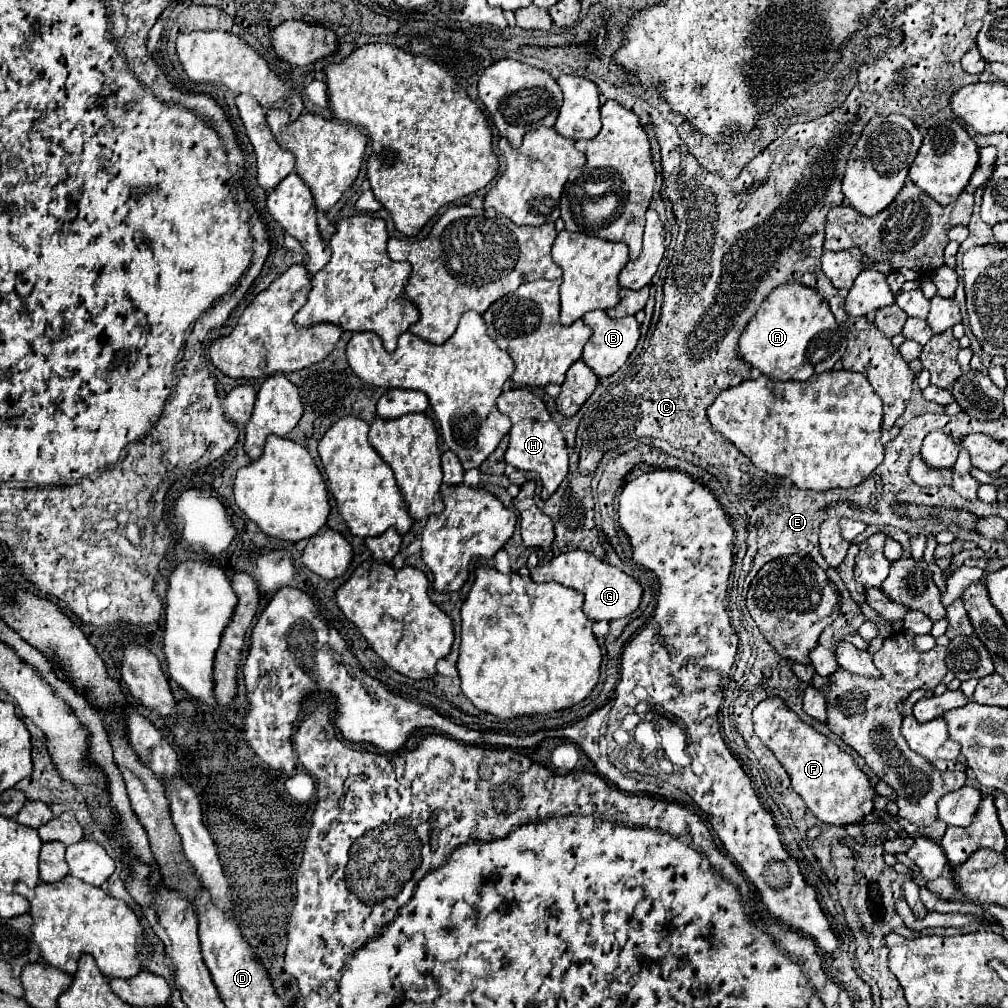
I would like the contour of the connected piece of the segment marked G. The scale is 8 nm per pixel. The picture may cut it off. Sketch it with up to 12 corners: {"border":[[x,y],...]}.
{"border":[[582,550],[546,564],[530,558],[534,582],[584,594],[590,620],[624,618],[642,588]]}

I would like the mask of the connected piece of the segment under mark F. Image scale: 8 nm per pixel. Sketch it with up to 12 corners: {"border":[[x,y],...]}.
{"border":[[782,698],[758,738],[822,822],[856,824],[876,792],[856,760]]}

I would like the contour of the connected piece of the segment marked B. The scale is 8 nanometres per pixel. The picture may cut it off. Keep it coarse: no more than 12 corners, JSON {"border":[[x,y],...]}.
{"border":[[582,316],[592,330],[582,360],[596,376],[614,374],[640,338],[634,316]]}

